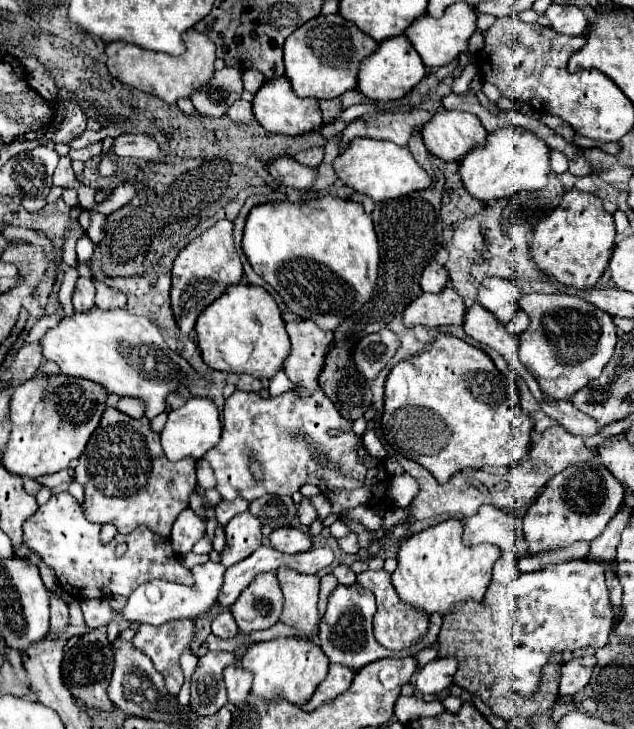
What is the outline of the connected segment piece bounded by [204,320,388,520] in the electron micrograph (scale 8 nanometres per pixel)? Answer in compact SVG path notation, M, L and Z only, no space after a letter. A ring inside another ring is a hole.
M290 320L286 324L286 330L290 334L292 342L292 352L284 362L284 372L286 376L294 382L294 390L280 394L276 398L260 398L254 392L240 392L236 390L224 404L224 420L222 420L222 440L204 454L204 460L214 470L216 476L216 490L220 492L222 500L236 500L244 498L248 502L266 496L266 494L276 494L276 496L292 496L304 482L314 484L320 488L322 494L328 496L332 502L332 512L340 514L344 520L344 514L354 508L354 506L378 506L386 504L386 488L388 488L388 472L384 468L384 462L378 458L372 458L364 444L362 438L354 436L352 432L352 422L342 418L336 410L336 406L322 394L318 386L318 374L324 366L324 354L326 346L334 340L334 332L330 330L320 330L314 322L310 320ZM338 428L342 430L340 434L332 434L332 430ZM248 450L256 452L258 460L264 466L264 480L256 484L248 472Z

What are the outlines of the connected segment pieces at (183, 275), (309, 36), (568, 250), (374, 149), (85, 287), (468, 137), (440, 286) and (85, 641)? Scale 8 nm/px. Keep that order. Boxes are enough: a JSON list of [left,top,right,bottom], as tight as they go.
[[172,220,242,334],[284,14,378,100],[528,188,614,290],[334,138,432,202],[74,278,96,312],[422,110,486,162],[420,262,448,294],[62,628,116,712]]

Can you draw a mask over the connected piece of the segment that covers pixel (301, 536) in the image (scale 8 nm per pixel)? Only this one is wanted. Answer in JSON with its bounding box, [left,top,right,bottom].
[270,528,312,554]

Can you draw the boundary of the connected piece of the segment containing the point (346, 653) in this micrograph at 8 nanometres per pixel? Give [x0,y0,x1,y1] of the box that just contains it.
[318,586,442,672]

